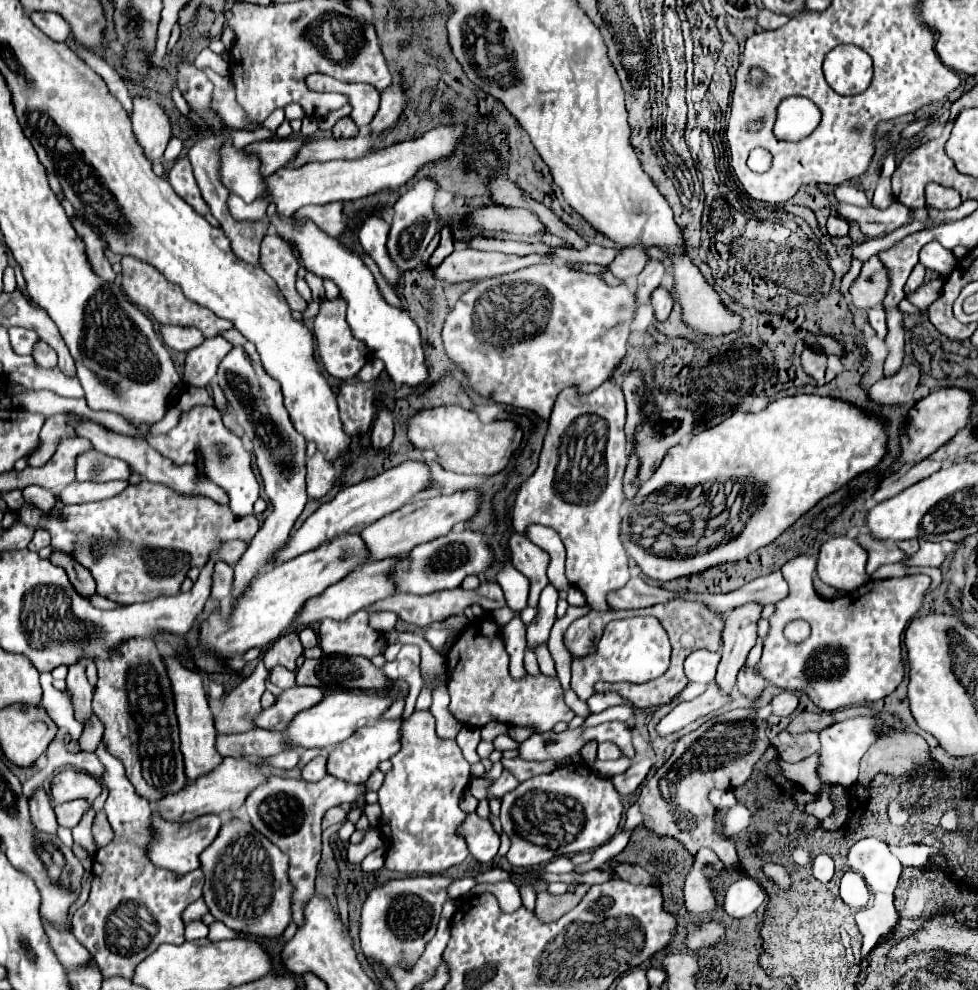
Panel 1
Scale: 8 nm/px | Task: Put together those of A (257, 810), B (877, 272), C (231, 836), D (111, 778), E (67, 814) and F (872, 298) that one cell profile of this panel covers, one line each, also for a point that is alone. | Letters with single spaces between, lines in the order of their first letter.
A
B F
C
D
E

